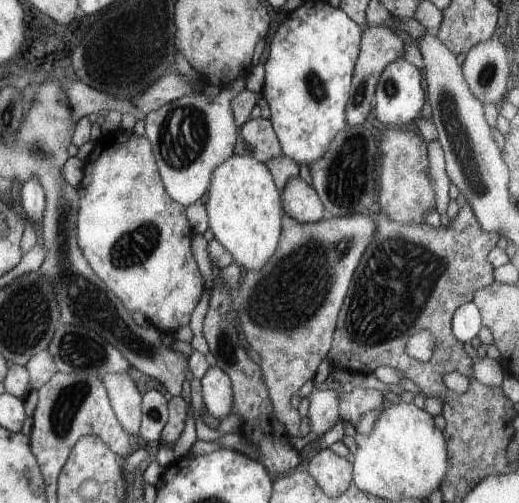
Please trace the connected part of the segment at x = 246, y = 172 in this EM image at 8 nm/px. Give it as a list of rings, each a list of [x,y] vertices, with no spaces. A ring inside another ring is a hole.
[[[248,152],[243,153],[243,156],[230,155],[224,162],[213,168],[203,205],[206,209],[208,228],[213,232],[213,238],[230,252],[233,262],[242,270],[259,269],[272,256],[279,239],[281,216],[284,212],[281,194],[279,190],[276,190],[272,175],[264,163],[257,161]]]

